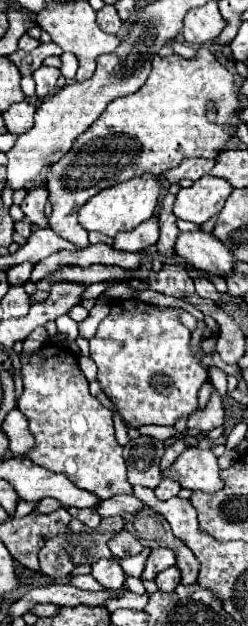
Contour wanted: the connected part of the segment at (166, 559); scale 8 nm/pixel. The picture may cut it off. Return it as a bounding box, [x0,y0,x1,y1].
[142,549,176,581]

